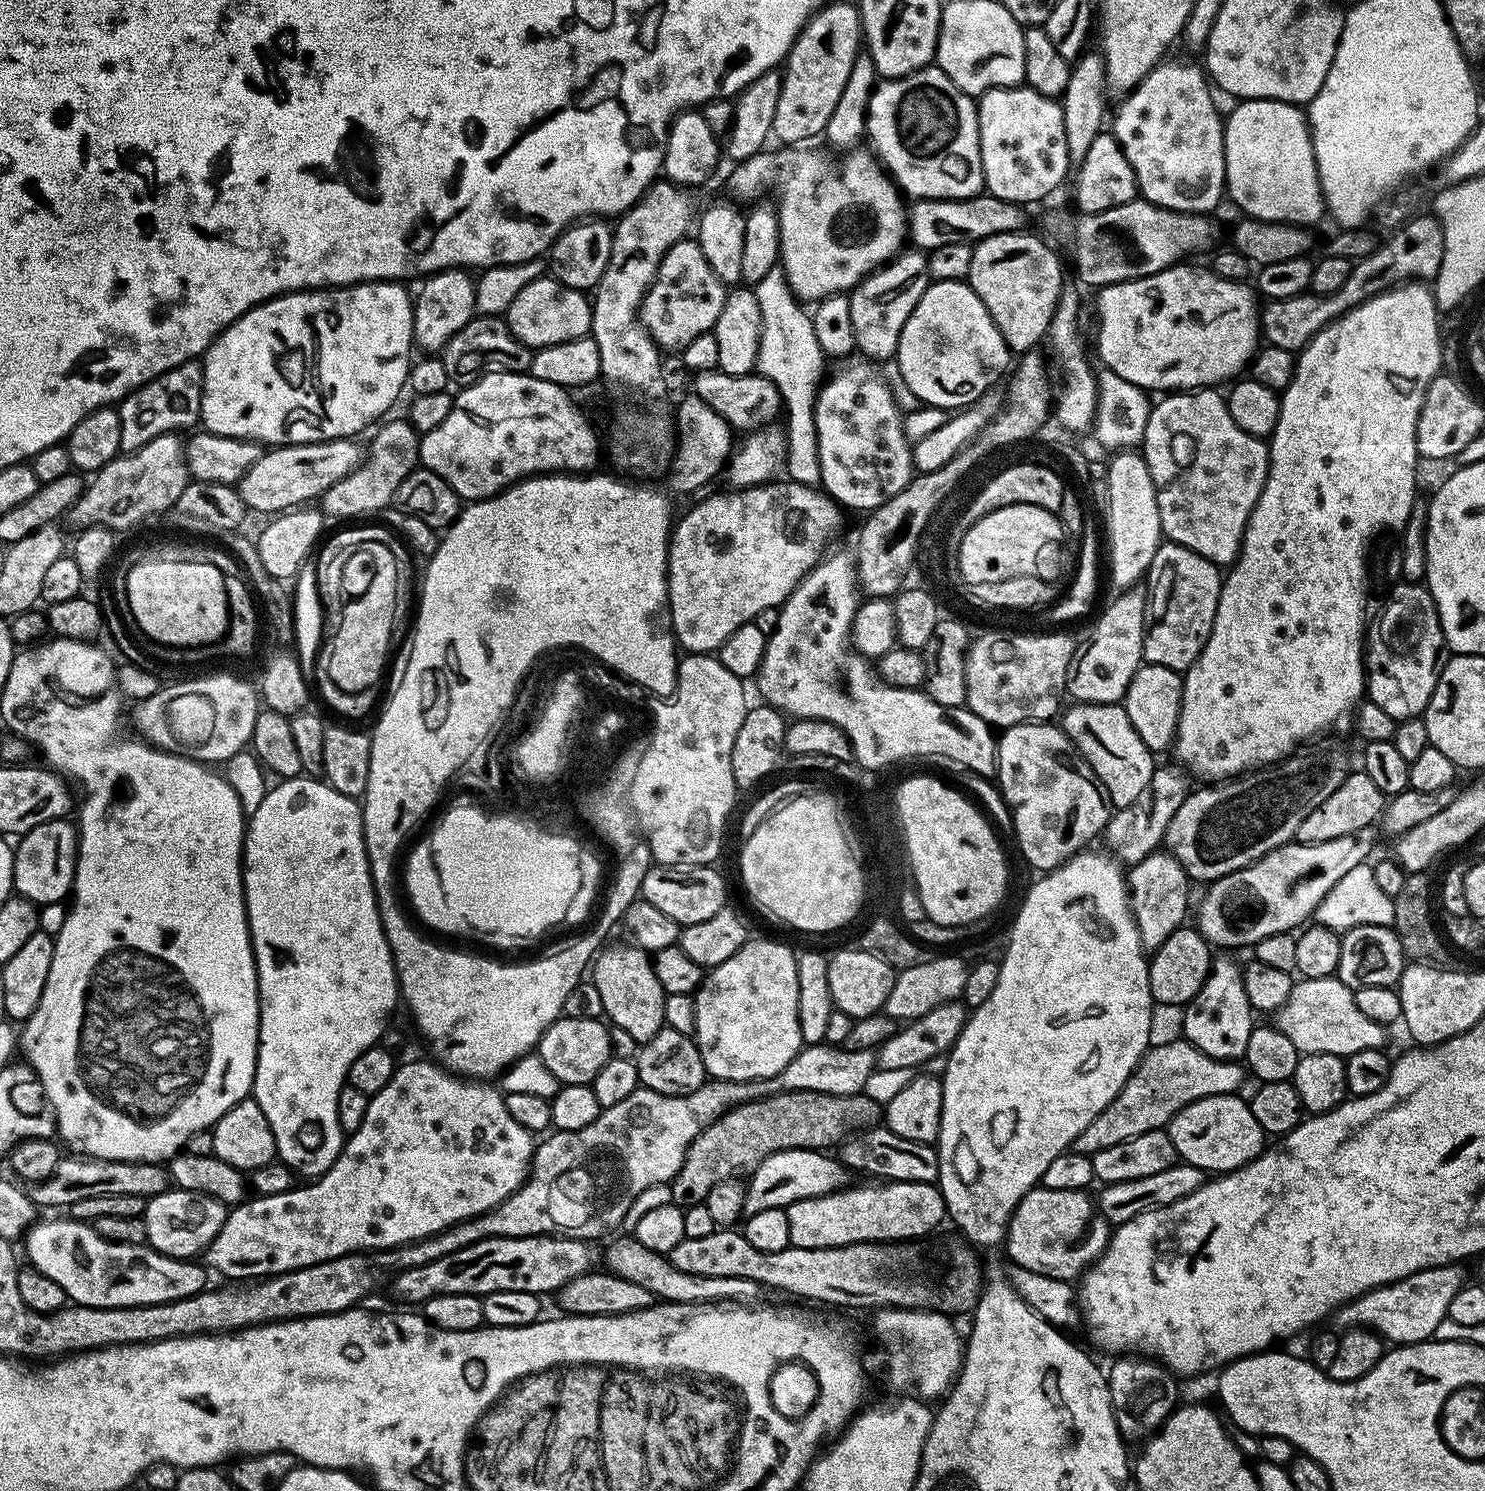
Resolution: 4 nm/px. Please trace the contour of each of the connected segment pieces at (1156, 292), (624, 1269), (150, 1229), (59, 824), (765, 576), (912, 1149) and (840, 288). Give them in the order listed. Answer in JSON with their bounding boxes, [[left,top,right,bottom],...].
[[1096,262,1262,394],[604,1236,762,1304],[142,1187,229,1260],[12,819,78,906],[668,478,845,654],[838,1126,938,1184],[728,146,908,302]]

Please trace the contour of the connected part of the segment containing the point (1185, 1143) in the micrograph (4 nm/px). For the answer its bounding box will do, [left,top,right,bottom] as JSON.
[1166,1094,1266,1174]

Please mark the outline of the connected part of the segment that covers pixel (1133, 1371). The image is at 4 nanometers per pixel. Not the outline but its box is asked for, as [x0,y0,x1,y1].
[1106,1354,1178,1441]

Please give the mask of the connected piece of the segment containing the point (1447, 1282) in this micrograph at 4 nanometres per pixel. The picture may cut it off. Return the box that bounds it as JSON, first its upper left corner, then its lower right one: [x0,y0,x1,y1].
[1335,1264,1466,1346]

